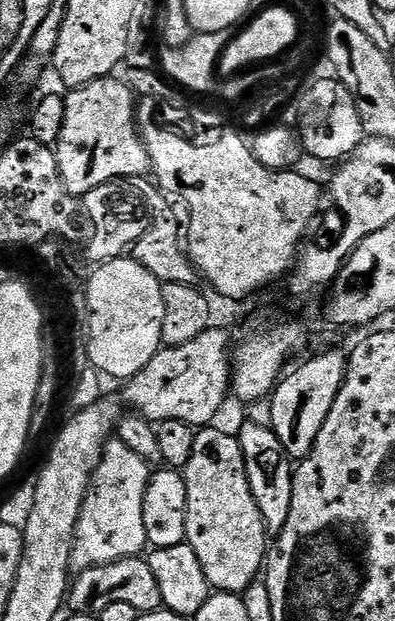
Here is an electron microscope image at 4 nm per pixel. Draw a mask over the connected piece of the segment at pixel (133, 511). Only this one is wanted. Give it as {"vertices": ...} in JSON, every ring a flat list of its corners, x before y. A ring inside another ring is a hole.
{"vertices":[[119,440,109,441,104,455,92,476,92,485,82,504,72,545,72,565,77,571,105,566,123,558,135,558,148,546,146,524,142,524,142,504,146,496,149,463,138,452,126,448]]}

